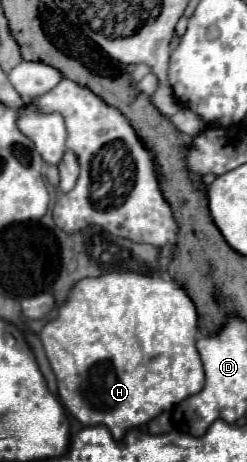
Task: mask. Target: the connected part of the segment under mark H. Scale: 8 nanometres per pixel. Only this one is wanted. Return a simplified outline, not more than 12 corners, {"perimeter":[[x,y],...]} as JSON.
{"perimeter":[[156,269],[80,279],[40,331],[116,441],[202,391],[198,315]]}

